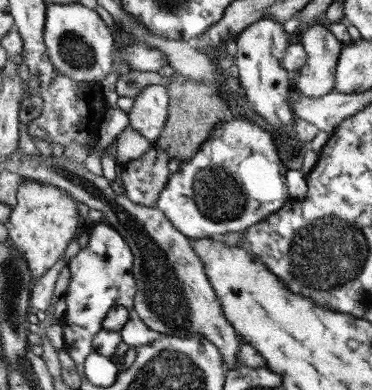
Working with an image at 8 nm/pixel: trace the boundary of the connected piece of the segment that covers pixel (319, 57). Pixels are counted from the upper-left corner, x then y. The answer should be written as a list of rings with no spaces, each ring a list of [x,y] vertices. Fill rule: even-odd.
[[[321,23],[298,32],[298,43],[307,49],[308,63],[300,70],[297,90],[301,95],[320,98],[335,91],[342,41]]]

